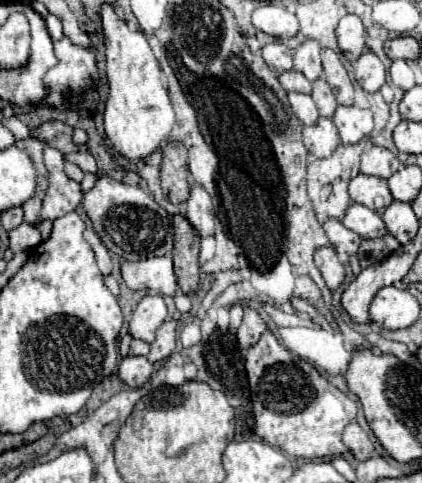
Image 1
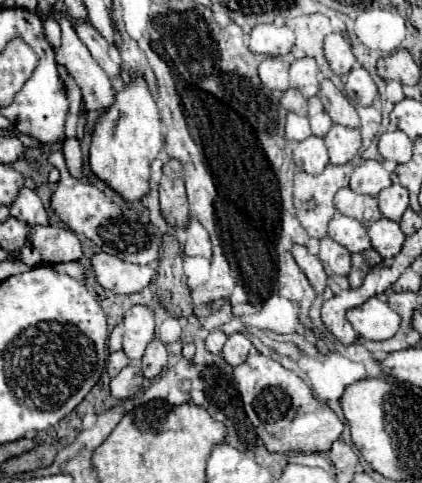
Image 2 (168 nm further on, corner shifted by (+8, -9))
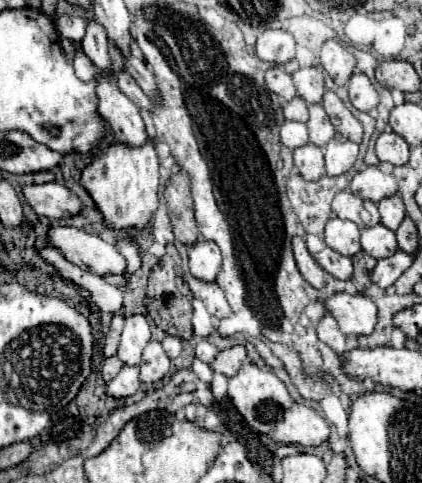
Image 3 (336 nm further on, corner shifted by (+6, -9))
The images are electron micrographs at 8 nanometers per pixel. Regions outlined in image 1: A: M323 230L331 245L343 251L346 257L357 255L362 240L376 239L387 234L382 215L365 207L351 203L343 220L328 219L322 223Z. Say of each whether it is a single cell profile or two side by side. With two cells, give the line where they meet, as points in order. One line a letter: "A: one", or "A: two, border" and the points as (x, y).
A: two, border (341, 222), (350, 228), (361, 240)

